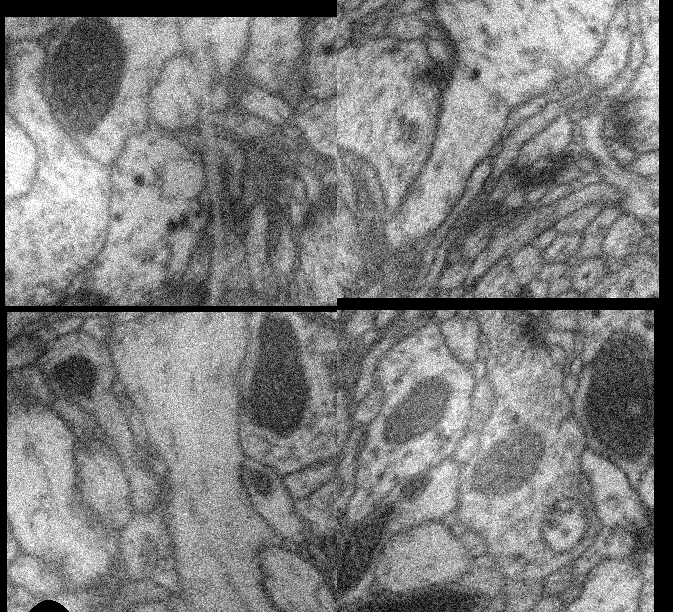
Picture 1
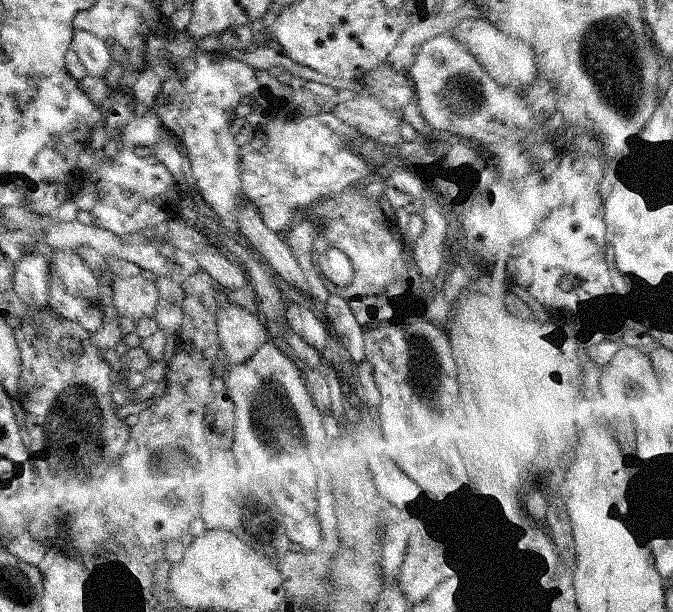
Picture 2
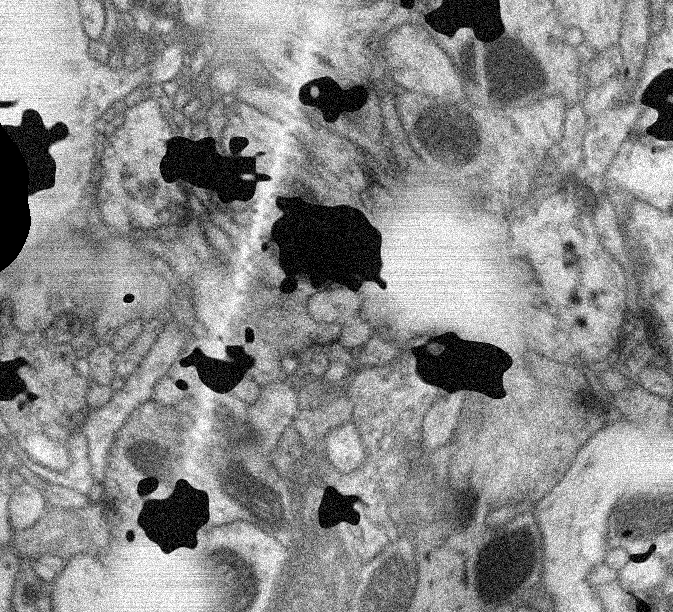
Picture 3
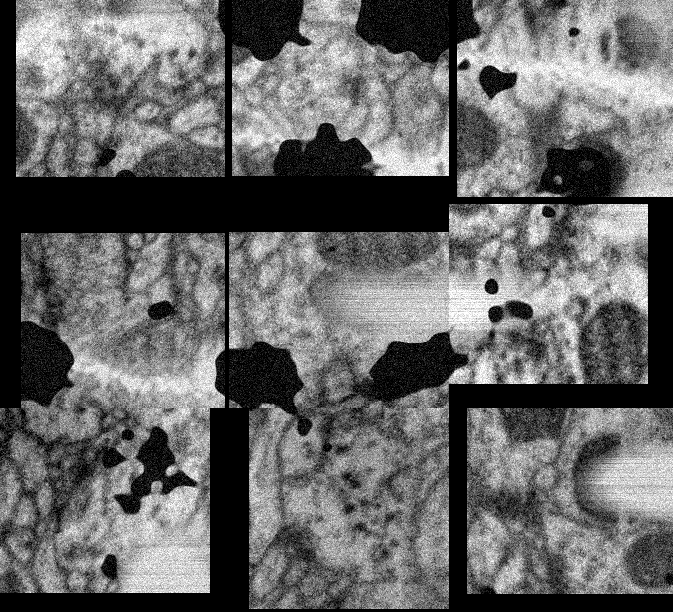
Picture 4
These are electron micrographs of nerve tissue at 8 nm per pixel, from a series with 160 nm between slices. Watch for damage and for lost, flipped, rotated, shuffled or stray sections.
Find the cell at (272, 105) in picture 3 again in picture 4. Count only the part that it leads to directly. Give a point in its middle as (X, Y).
(208, 110)

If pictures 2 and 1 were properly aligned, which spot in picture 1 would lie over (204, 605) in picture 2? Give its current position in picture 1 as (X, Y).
(451, 583)

